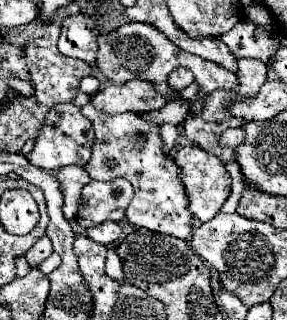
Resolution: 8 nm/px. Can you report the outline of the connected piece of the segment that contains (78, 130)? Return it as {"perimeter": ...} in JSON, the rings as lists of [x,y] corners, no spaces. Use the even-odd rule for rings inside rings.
{"perimeter":[[[61,104],[61,106],[53,106],[53,110],[47,114],[45,124],[35,140],[35,148],[33,148],[33,152],[29,152],[27,160],[33,166],[39,166],[43,170],[55,170],[55,168],[63,168],[63,166],[71,166],[71,164],[85,168],[85,164],[91,158],[91,148],[93,148],[91,122],[79,112],[77,106]]]}

